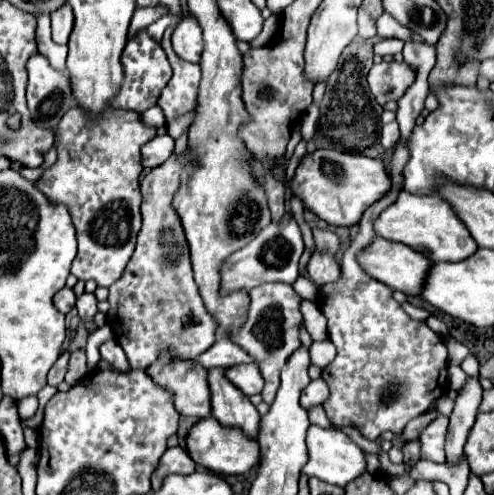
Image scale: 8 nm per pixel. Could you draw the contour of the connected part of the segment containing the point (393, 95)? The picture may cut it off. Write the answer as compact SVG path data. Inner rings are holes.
M382 61L372 65L368 73L368 87L380 105L392 99L398 101L412 81L416 81L416 73L412 73L412 67L406 65L406 61Z

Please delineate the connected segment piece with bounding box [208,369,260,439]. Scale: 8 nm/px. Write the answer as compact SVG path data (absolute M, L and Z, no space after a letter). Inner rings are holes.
M210 369L208 383L212 389L212 417L224 427L238 427L246 437L258 439L260 413L250 399L224 377L224 369Z

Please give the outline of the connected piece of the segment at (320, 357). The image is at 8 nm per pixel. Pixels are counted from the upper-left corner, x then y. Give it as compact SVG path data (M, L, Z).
M330 339L312 341L310 353L316 353L316 365L322 369L322 367L326 367L326 365L336 357L336 347L332 345Z

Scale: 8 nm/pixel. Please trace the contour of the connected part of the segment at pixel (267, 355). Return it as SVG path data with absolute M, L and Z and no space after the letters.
M284 283L258 285L256 289L250 289L248 295L250 295L248 319L232 335L232 341L236 345L240 345L258 365L258 369L266 381L264 389L262 389L262 399L268 405L272 405L274 395L278 391L278 383L280 383L280 371L282 371L286 359L300 347L300 323L302 323L302 315L298 311L300 295L294 293L292 285L284 285Z

